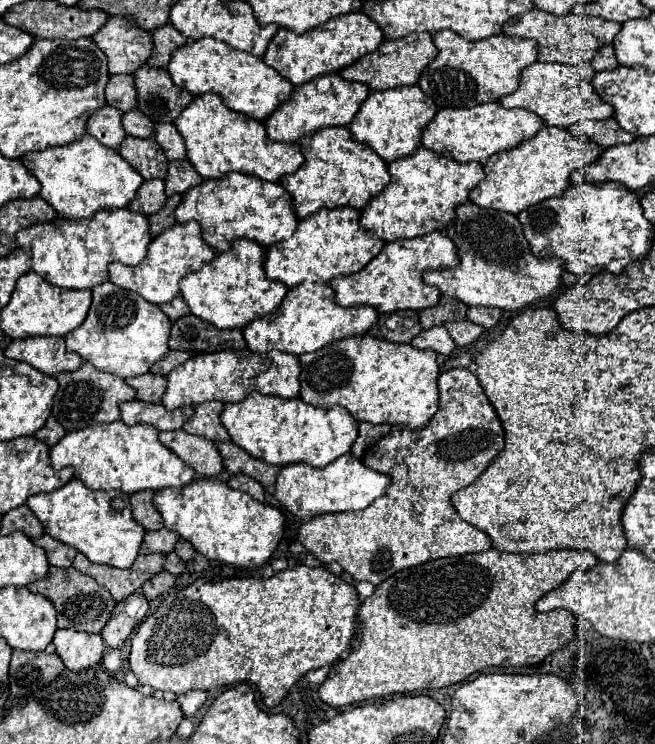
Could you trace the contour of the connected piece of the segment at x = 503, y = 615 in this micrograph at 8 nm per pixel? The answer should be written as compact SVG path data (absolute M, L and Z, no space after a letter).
M496 549L460 557L446 557L404 569L376 587L358 611L362 641L344 661L330 667L318 695L332 707L348 707L374 697L408 693L420 689L440 689L464 681L468 675L488 667L536 665L546 655L564 647L576 629L576 617L570 611L538 613L534 603L558 587L576 569L588 569L598 559L580 549L552 549L548 553L500 553Z

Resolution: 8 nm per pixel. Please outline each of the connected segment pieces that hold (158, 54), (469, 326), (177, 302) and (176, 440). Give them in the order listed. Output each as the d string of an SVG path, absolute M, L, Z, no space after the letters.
M166 23L164 27L158 27L152 33L152 39L154 39L154 49L152 49L152 55L148 59L148 65L150 67L166 67L168 61L170 61L172 51L178 49L180 45L184 45L188 41L170 23Z
M462 319L462 321L452 321L452 323L444 323L444 327L448 329L450 337L454 339L456 345L470 345L472 341L476 341L482 333L482 327L468 321L468 319Z
M176 297L176 299L172 299L172 301L164 303L164 305L160 305L160 309L162 309L170 319L176 319L176 317L188 313L188 305L186 305L180 297Z
M178 429L160 431L158 439L164 447L172 449L172 453L176 453L186 465L190 465L200 477L216 477L224 469L216 445L200 435L190 435Z

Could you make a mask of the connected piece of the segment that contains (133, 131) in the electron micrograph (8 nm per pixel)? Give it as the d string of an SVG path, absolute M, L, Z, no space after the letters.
M138 109L122 113L122 127L128 135L142 137L142 139L150 139L154 133L154 123L146 115L142 115L142 111Z

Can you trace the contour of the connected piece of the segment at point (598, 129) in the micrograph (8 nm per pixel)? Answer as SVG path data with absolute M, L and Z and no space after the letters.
M614 117L604 119L604 121L582 121L576 123L572 127L568 127L568 131L572 135L586 135L590 137L594 143L598 143L602 149L612 147L612 145L620 145L620 143L632 143L634 135L624 131Z

